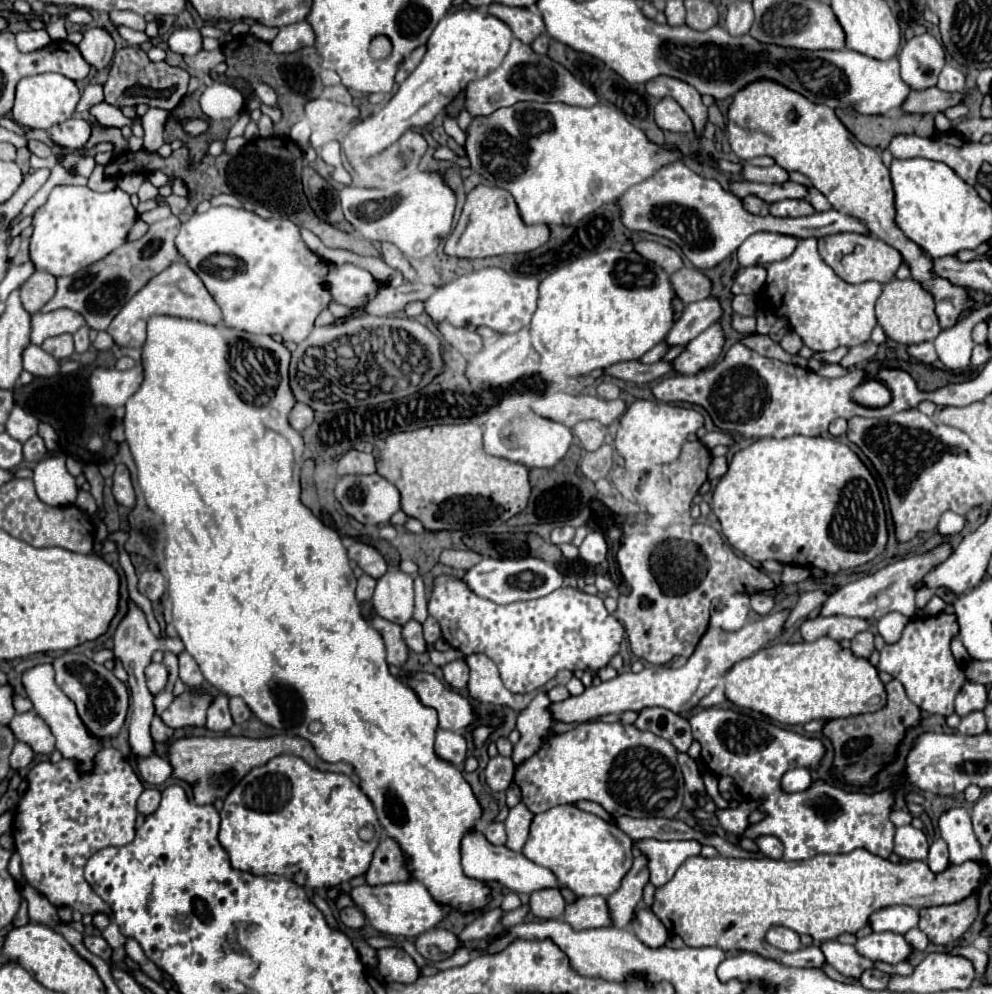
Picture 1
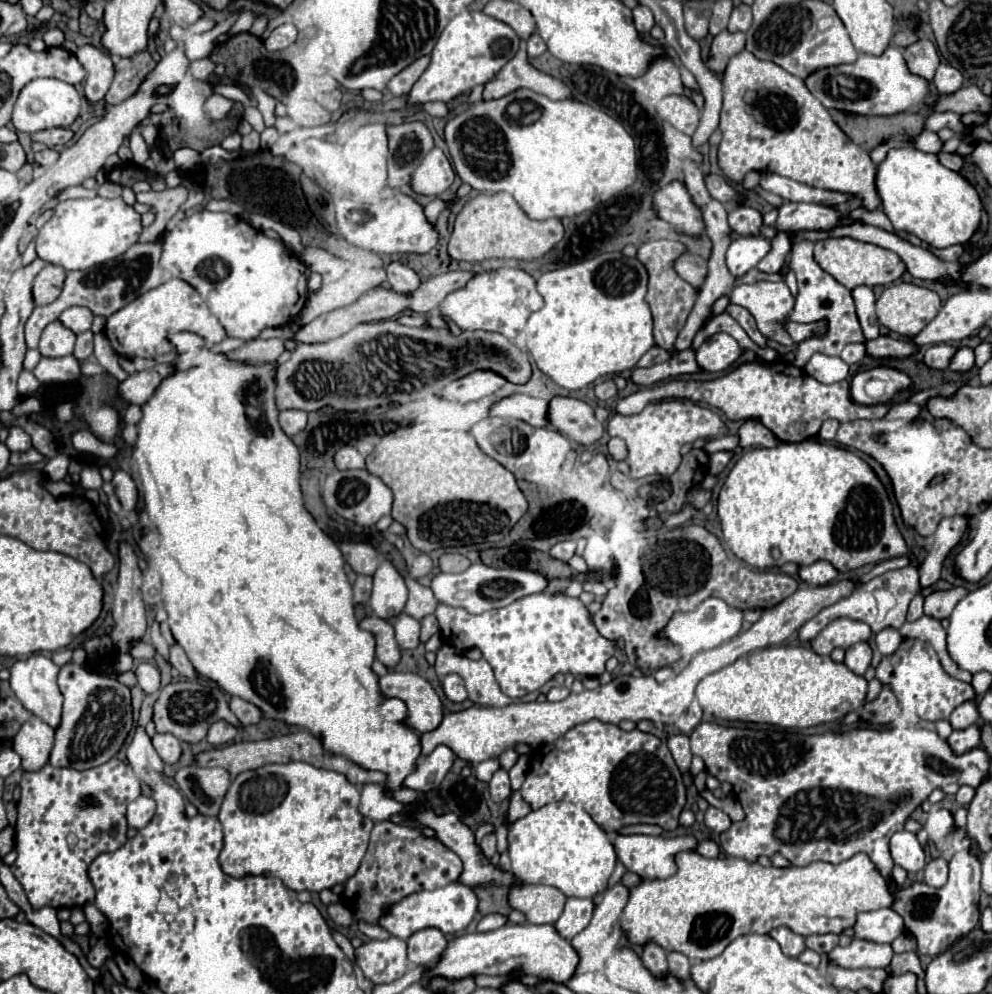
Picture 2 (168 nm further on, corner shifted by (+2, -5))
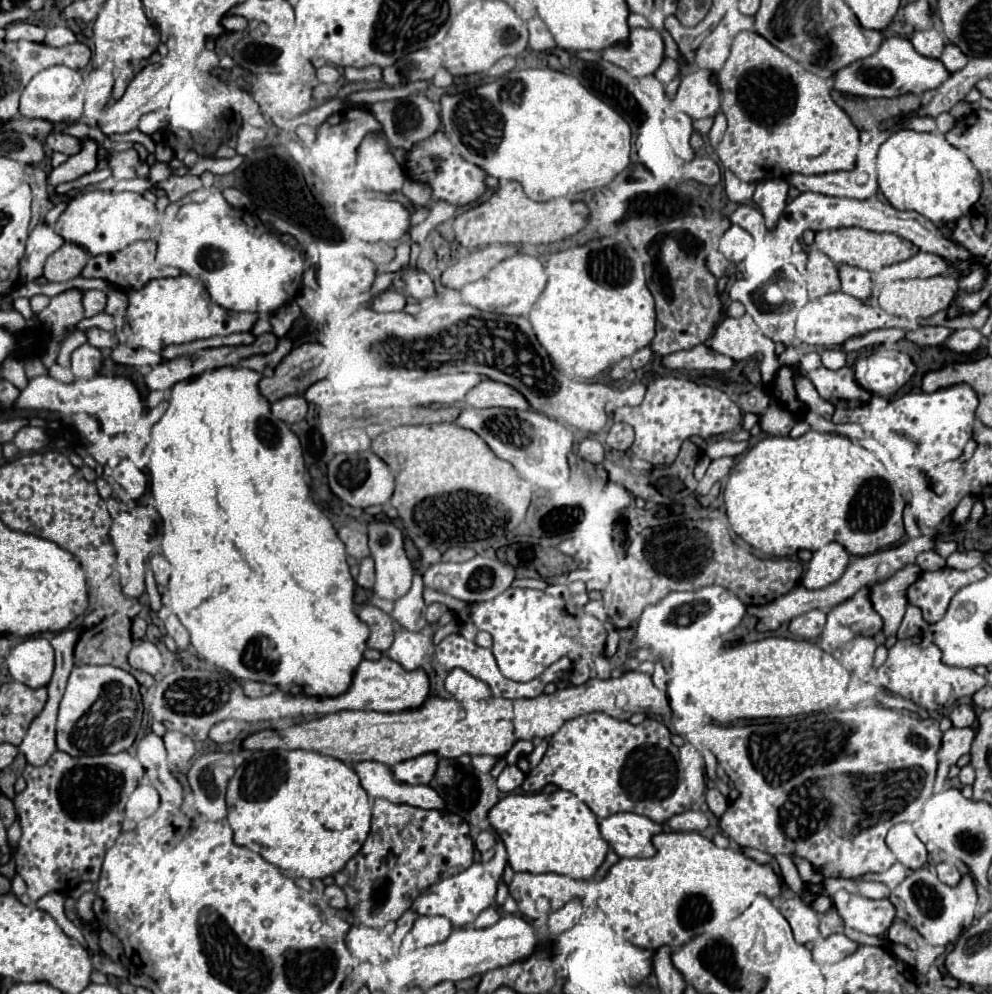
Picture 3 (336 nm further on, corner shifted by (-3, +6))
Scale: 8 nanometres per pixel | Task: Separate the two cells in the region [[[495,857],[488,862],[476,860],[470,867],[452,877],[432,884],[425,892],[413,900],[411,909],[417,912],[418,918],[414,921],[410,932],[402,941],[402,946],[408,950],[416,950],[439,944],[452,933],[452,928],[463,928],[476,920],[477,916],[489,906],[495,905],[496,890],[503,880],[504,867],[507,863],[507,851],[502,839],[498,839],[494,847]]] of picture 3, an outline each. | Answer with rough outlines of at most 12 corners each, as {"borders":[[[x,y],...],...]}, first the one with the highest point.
{"borders":[[[507,851],[476,860],[413,900],[420,916],[468,926],[489,906],[503,880]],[[419,915],[402,946],[439,944],[454,926],[444,916]]]}

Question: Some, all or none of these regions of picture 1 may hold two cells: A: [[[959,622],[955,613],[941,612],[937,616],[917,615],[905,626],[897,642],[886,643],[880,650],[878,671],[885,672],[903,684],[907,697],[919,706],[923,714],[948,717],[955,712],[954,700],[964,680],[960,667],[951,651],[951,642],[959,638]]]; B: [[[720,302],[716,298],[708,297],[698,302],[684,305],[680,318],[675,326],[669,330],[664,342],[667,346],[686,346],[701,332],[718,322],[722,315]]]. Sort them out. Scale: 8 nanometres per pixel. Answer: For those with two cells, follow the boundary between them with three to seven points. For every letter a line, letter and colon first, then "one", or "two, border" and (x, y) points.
A: one
B: one

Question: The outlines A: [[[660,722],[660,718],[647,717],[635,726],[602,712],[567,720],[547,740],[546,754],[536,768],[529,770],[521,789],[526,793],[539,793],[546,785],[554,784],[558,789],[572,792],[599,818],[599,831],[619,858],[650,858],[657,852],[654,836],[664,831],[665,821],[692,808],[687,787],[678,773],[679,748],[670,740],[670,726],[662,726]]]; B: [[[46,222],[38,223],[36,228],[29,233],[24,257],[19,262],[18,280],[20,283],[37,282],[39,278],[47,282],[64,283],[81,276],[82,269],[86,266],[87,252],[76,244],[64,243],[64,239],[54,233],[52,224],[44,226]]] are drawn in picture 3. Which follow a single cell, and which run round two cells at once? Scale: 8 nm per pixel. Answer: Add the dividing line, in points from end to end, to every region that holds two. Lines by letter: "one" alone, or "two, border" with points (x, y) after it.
A: two, border (599, 819), (614, 812), (631, 811), (645, 815), (655, 822), (663, 824)
B: two, border (64, 243), (45, 260), (42, 267), (43, 276)

